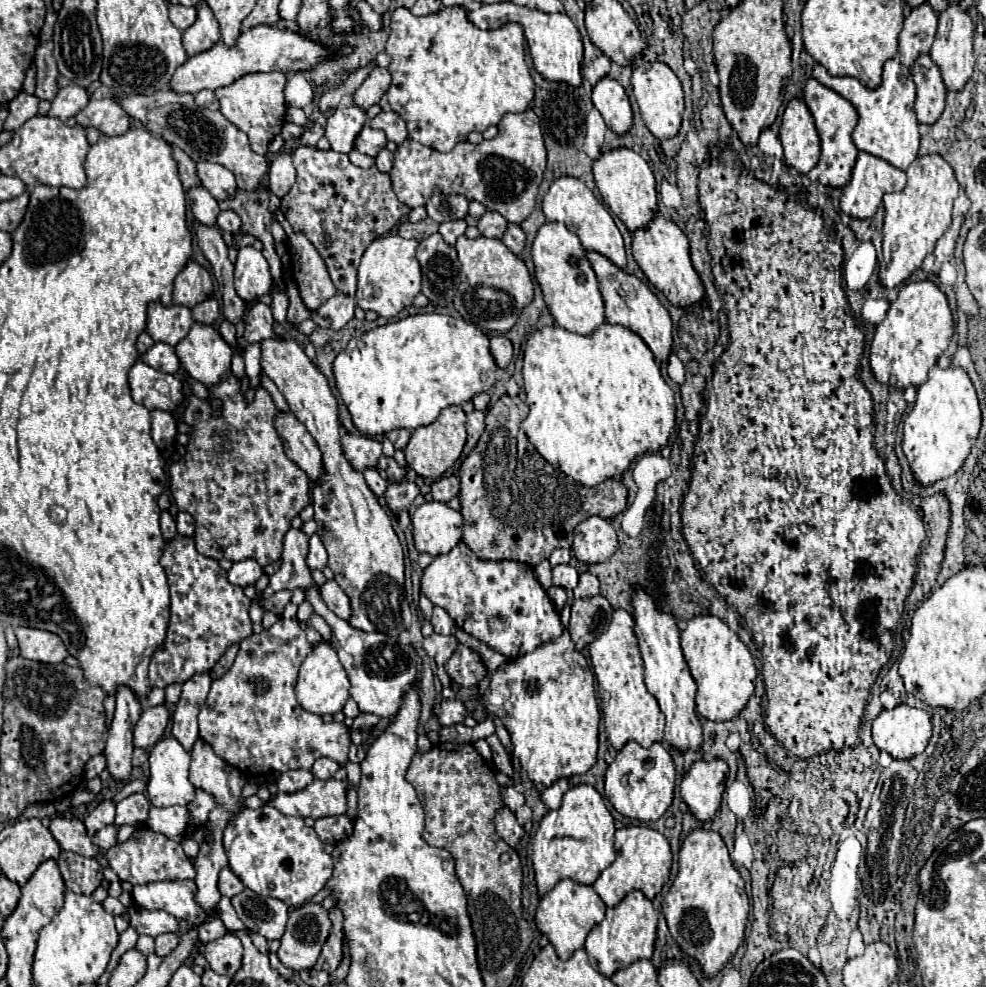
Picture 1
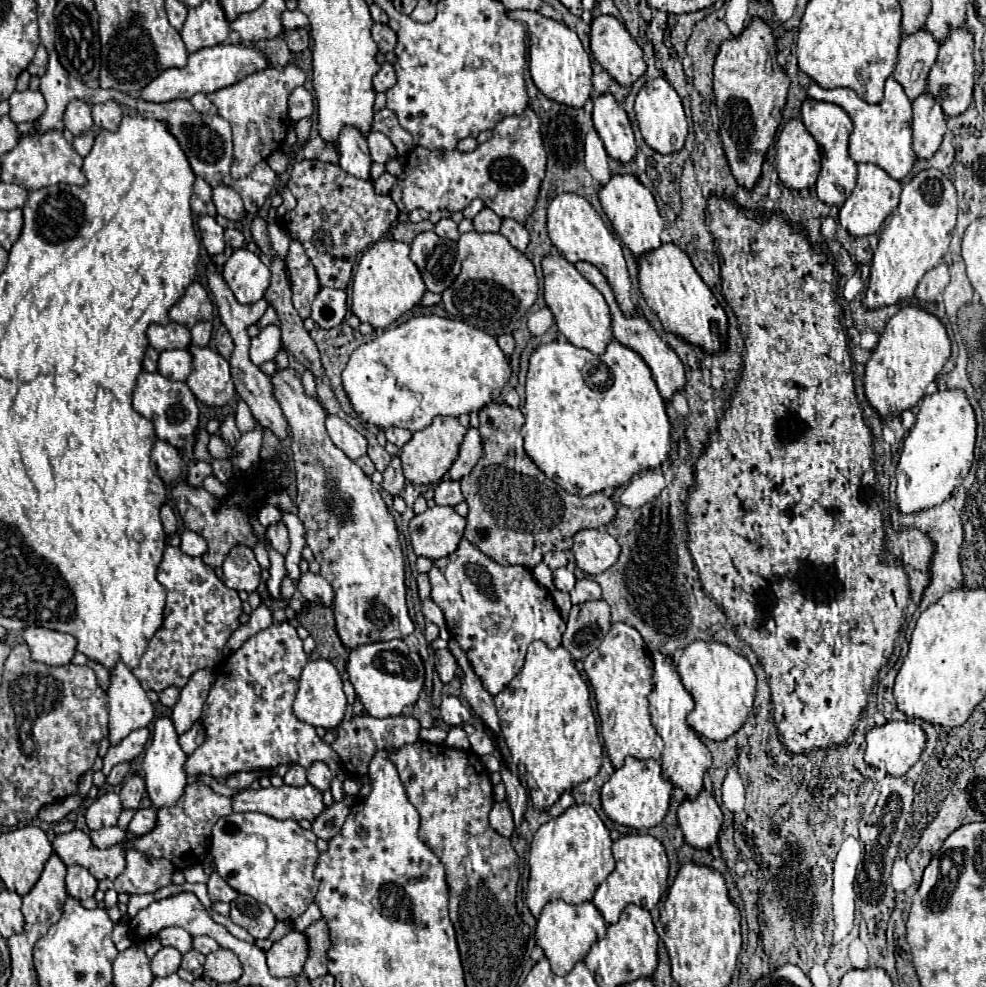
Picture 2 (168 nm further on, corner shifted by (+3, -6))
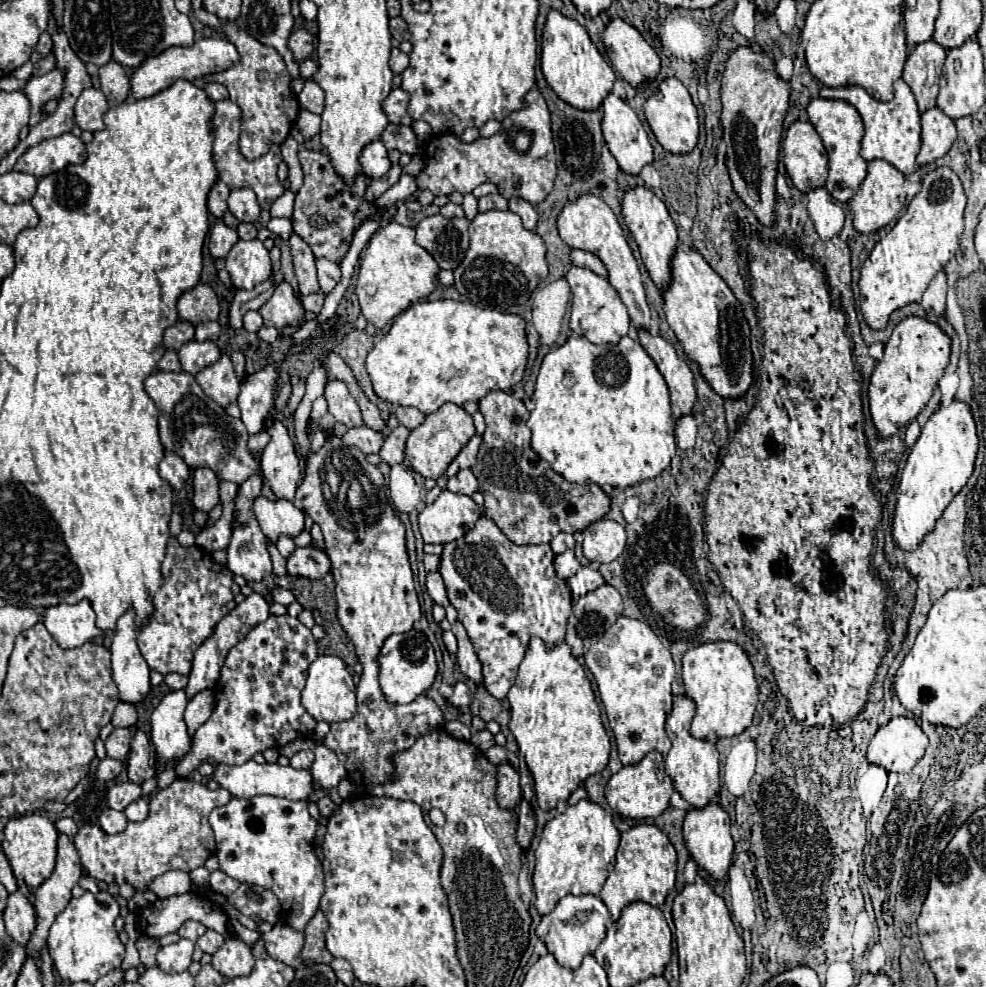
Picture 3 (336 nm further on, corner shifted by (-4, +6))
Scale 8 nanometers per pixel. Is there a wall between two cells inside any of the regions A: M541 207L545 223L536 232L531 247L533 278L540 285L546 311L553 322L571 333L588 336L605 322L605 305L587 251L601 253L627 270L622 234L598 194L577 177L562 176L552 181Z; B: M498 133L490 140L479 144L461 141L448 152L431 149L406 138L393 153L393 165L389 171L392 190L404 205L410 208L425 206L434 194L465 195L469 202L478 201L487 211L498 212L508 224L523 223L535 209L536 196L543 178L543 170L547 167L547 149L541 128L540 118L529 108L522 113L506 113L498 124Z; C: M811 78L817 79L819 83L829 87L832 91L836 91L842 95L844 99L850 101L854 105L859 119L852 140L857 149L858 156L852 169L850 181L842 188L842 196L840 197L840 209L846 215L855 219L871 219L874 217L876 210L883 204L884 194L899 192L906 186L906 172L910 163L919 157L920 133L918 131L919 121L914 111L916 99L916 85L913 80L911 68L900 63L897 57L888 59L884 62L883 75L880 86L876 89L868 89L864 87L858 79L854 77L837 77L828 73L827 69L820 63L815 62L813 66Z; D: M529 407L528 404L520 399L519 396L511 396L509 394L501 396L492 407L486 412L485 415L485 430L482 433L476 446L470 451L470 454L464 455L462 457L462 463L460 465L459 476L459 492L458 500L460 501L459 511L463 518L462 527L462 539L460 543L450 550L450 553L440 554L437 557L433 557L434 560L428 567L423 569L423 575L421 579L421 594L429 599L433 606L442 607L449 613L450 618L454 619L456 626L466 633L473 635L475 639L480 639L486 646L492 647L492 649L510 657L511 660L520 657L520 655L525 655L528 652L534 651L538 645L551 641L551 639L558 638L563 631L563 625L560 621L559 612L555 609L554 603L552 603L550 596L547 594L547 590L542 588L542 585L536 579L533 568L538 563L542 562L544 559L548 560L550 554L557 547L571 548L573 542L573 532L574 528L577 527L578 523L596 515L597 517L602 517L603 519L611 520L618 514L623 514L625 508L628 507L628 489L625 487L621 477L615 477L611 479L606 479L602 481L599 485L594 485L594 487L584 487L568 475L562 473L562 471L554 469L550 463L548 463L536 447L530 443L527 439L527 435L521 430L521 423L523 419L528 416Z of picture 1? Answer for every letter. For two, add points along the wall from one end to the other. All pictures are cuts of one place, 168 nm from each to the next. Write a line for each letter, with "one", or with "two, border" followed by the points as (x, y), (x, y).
A: two, border (545, 220), (561, 222), (577, 237), (587, 250)
B: one
C: two, border (859, 151), (863, 150), (879, 156), (904, 171)
D: two, border (460, 540), (484, 560), (514, 559), (524, 562), (532, 568)

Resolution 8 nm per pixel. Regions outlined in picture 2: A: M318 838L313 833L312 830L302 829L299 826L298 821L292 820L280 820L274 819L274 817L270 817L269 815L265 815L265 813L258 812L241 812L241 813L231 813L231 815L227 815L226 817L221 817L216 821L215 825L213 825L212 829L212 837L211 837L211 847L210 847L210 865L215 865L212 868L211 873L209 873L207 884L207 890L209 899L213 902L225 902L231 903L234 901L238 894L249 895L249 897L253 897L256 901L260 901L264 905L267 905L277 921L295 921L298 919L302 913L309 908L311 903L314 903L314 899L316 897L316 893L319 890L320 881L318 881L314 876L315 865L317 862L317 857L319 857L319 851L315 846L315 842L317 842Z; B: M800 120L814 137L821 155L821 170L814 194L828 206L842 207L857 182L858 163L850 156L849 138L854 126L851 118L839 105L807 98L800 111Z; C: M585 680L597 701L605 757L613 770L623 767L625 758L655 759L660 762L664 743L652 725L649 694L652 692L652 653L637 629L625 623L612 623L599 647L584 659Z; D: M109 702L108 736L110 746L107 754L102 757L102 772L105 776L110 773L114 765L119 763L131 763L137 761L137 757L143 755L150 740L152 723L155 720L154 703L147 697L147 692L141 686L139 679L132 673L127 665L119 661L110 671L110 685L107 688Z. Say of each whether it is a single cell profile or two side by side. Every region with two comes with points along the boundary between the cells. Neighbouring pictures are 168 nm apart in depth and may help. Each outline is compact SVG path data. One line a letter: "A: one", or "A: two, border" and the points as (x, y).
A: two, border (212, 871), (215, 871), (238, 893)
B: one
C: one
D: two, border (148, 727), (135, 728), (118, 742), (110, 745)

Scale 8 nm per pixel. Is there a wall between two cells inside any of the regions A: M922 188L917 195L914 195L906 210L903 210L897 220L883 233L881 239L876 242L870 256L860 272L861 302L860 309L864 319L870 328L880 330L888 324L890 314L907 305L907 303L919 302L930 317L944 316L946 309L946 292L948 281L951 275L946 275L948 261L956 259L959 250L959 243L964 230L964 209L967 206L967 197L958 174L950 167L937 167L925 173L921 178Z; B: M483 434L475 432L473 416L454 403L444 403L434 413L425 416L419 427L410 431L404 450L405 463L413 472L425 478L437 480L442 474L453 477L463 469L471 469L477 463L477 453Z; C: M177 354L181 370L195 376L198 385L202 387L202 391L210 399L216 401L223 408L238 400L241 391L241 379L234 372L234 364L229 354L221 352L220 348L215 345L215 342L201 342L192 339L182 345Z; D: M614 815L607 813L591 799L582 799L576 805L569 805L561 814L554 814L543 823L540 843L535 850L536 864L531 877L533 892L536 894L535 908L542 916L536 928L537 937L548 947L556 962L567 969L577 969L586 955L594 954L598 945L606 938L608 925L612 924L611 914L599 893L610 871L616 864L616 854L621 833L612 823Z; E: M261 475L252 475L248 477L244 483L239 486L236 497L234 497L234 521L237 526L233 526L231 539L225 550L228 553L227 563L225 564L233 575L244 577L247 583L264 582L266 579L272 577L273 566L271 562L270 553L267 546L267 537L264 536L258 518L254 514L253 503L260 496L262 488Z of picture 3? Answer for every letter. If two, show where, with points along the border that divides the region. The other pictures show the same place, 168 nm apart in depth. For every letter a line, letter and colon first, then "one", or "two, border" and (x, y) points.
A: two, border (945, 268), (941, 268), (929, 280), (919, 301)
B: two, border (475, 432), (449, 463), (444, 471), (445, 473)
C: two, border (221, 352), (214, 362), (207, 364), (194, 375)
D: two, border (598, 895), (591, 893), (566, 894), (542, 916)
E: one

